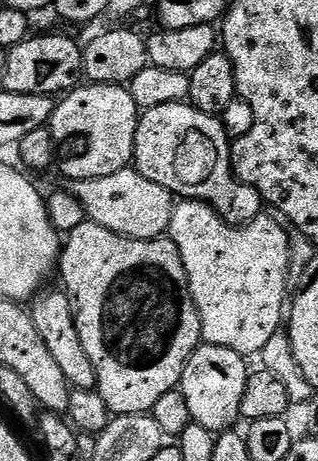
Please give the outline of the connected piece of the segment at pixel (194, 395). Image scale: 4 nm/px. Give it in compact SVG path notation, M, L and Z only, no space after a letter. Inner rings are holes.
M199 344L182 372L180 392L186 398L193 424L209 429L218 435L229 430L234 420L242 417L242 400L251 370L246 370L247 358L241 353L219 345Z

